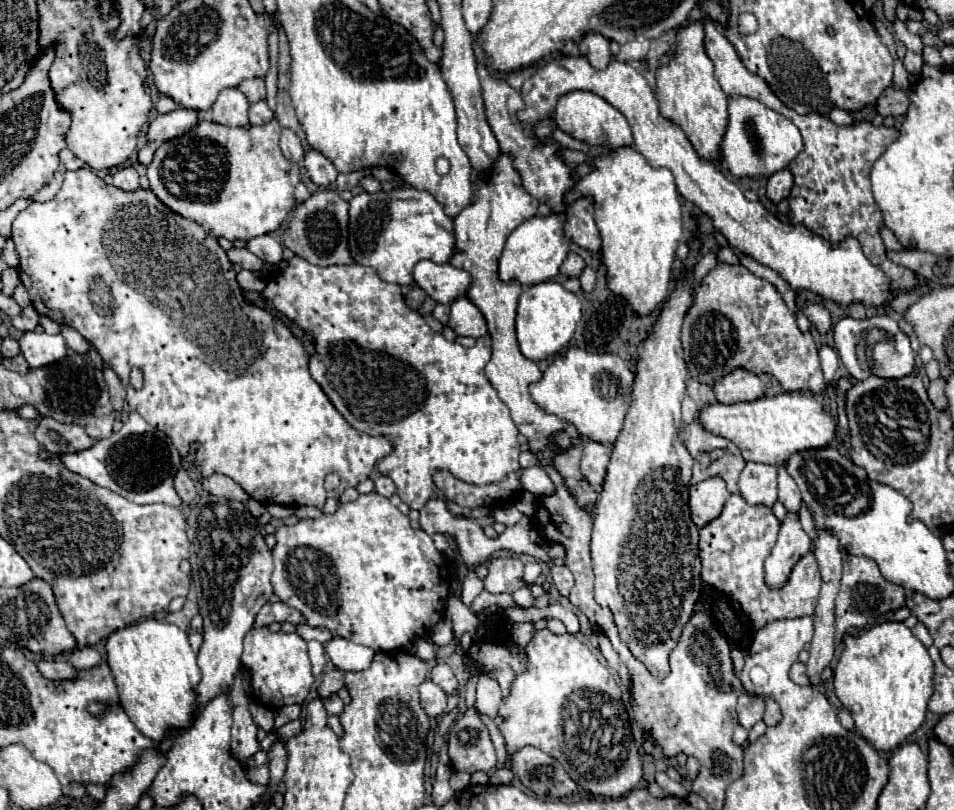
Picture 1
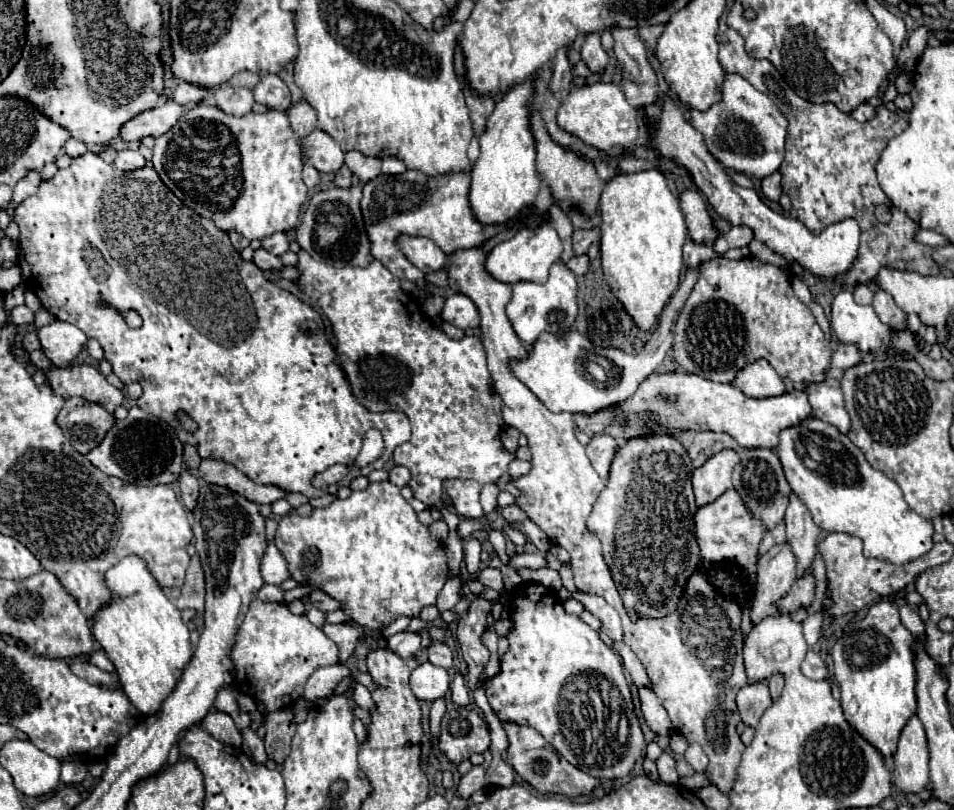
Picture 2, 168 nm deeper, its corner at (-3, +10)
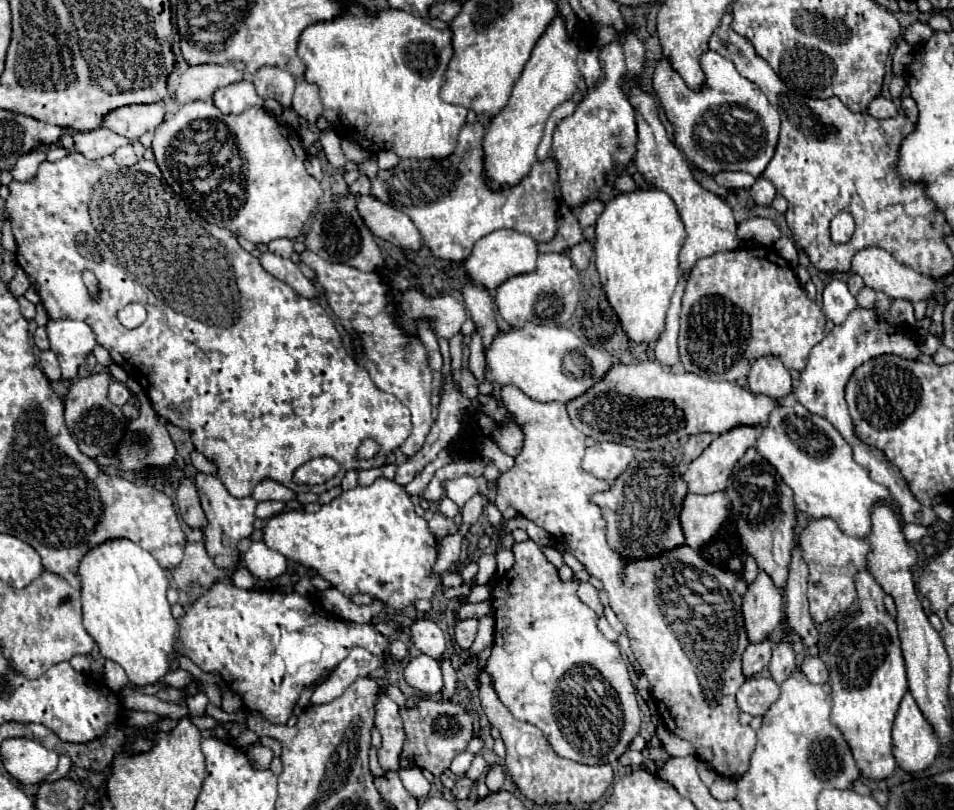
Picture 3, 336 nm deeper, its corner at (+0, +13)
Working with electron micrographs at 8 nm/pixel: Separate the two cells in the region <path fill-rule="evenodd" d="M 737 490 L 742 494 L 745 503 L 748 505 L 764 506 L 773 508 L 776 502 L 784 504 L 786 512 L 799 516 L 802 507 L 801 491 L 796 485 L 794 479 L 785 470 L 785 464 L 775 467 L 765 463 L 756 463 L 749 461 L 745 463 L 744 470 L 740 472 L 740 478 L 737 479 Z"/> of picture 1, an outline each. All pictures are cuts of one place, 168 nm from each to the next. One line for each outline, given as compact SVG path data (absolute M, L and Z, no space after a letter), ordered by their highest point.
M749 461L737 479L737 490L748 505L773 508L779 501L777 475L775 465Z
M785 464L778 466L778 499L786 512L790 512L799 516L800 508L802 507L801 491L796 485L794 479L785 470Z

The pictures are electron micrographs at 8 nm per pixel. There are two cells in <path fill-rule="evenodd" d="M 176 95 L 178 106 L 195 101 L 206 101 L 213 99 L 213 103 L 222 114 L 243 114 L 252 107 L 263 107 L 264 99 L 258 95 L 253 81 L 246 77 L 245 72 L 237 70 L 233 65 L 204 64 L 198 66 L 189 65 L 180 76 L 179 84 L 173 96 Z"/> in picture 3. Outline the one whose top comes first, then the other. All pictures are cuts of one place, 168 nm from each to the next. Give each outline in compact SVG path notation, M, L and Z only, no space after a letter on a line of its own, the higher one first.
M189 65L183 70L173 96L176 95L178 106L195 101L211 100L214 92L219 88L235 84L245 78L247 78L245 72L237 70L233 65Z
M250 77L235 84L224 86L214 92L213 103L222 114L243 114L252 107L263 107L264 99L258 95Z

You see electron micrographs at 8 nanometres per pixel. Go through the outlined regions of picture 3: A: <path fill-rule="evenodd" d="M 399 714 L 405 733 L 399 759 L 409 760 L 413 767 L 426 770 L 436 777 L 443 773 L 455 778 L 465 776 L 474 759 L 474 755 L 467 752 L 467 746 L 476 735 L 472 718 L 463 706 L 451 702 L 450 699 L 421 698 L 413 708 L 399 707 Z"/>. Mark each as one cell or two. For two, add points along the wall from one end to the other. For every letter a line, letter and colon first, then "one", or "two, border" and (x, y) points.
A: two, border (466, 751), (460, 751), (451, 760), (448, 773)

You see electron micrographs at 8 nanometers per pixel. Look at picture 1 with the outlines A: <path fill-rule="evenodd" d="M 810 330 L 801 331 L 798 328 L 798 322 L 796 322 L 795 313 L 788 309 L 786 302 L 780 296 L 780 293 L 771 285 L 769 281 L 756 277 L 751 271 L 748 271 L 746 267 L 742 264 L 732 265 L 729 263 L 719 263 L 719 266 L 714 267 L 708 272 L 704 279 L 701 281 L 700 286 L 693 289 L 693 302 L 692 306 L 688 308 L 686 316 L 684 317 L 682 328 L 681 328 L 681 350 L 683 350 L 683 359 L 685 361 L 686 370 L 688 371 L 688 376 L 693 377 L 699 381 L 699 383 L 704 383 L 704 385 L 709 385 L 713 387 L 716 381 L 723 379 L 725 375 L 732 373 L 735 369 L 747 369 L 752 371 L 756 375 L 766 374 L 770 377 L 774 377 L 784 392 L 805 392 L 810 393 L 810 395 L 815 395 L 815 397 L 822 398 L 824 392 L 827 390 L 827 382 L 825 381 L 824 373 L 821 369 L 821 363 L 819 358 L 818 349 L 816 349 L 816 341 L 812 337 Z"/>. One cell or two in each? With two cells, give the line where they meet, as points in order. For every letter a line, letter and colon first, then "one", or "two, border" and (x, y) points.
A: one

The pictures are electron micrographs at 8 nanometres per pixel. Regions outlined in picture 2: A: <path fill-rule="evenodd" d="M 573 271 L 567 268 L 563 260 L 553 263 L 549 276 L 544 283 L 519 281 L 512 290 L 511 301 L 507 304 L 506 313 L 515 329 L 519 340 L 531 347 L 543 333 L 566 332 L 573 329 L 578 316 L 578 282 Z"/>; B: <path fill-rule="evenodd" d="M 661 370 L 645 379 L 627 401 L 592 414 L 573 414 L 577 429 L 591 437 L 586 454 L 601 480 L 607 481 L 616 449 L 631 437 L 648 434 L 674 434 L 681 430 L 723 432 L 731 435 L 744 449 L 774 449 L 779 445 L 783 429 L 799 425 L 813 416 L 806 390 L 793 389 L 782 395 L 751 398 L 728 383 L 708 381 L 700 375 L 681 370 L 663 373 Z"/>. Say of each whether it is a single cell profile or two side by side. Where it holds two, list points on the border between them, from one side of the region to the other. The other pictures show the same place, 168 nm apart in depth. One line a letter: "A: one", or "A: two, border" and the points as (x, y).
A: one
B: two, border (591, 437), (595, 434), (603, 433), (612, 436), (620, 443)

